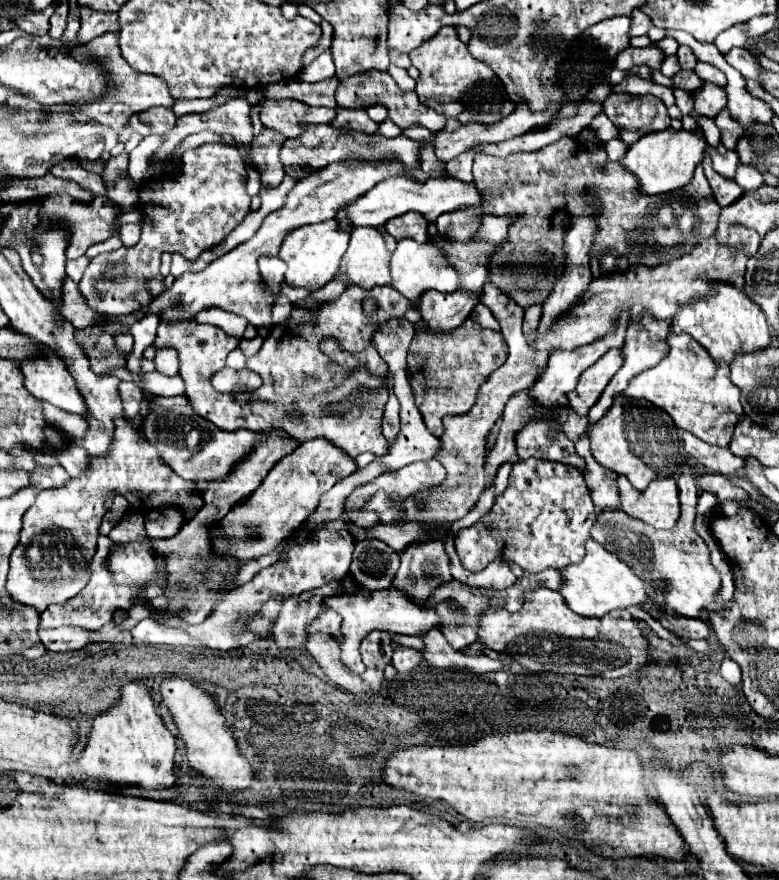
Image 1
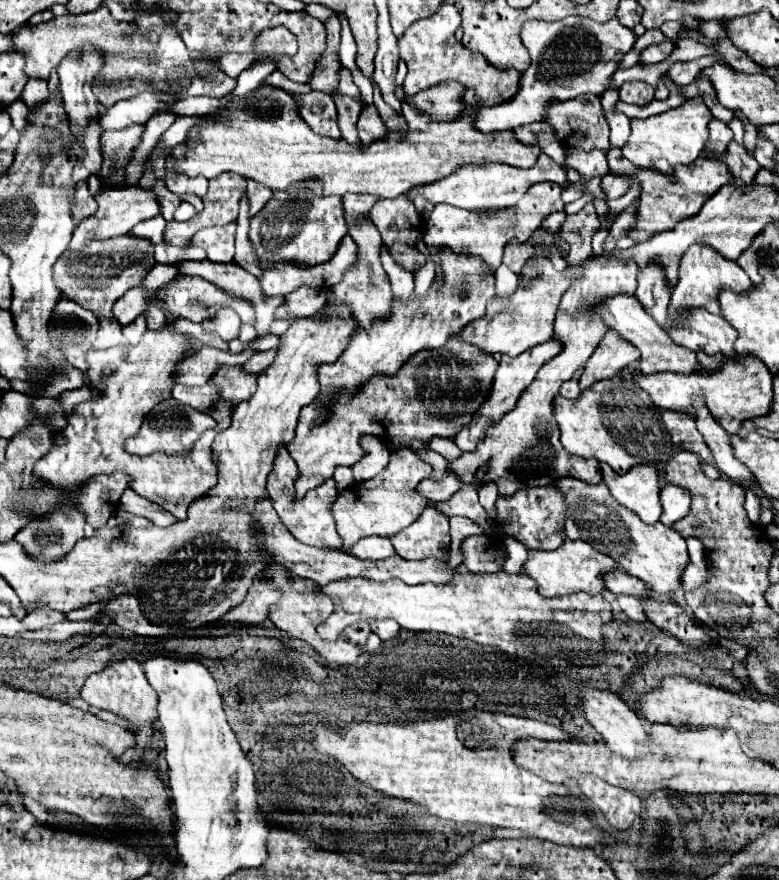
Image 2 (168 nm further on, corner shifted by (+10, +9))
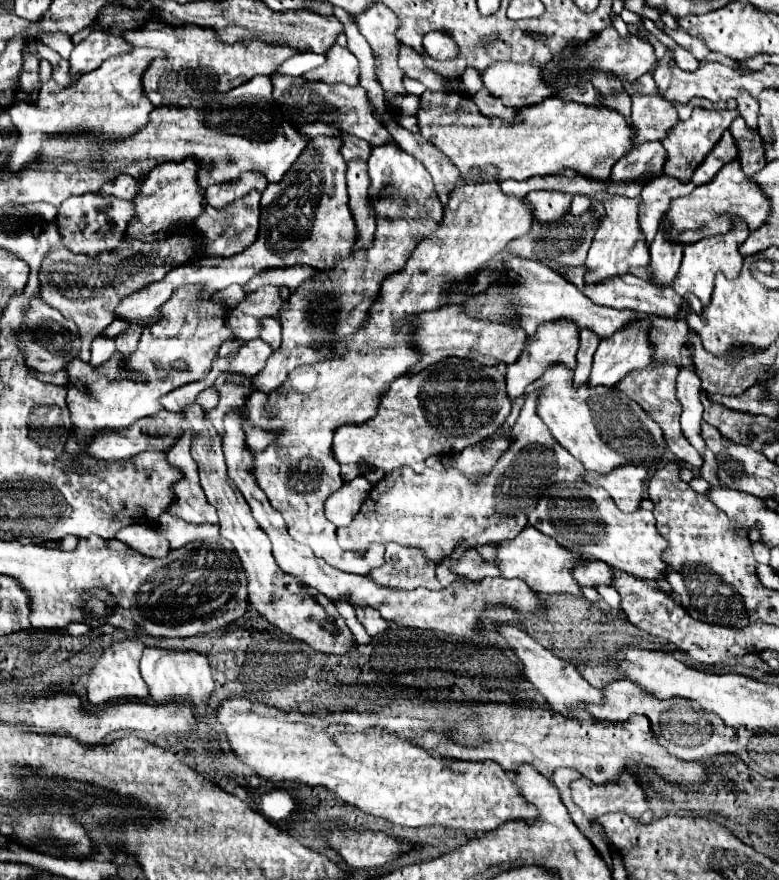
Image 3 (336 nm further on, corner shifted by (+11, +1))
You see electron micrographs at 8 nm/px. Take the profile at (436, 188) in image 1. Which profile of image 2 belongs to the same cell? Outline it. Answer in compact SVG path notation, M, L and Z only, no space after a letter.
M547 155L539 157L539 163L531 169L515 169L511 165L503 165L503 163L485 163L485 165L467 165L463 169L457 169L455 173L451 173L449 177L435 181L431 185L421 185L415 187L407 193L409 199L415 199L419 193L429 199L431 203L449 203L461 209L469 209L469 211L477 211L477 209L503 209L503 207L511 207L515 205L525 191L541 181L553 181L557 185L567 185L567 171L563 165L557 165L553 159L549 159Z

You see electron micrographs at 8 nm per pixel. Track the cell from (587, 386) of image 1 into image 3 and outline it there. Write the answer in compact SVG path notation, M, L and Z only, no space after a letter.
M630 325L610 339L602 339L594 353L594 367L588 387L614 387L632 371L650 365L650 341L646 341L646 325Z

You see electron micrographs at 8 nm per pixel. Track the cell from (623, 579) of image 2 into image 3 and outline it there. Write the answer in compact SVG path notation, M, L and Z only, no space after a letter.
M590 561L590 565L582 565L582 569L574 573L574 577L578 577L580 585L588 585L588 587L600 587L600 585L612 587L616 579L614 569L610 569L602 561Z

